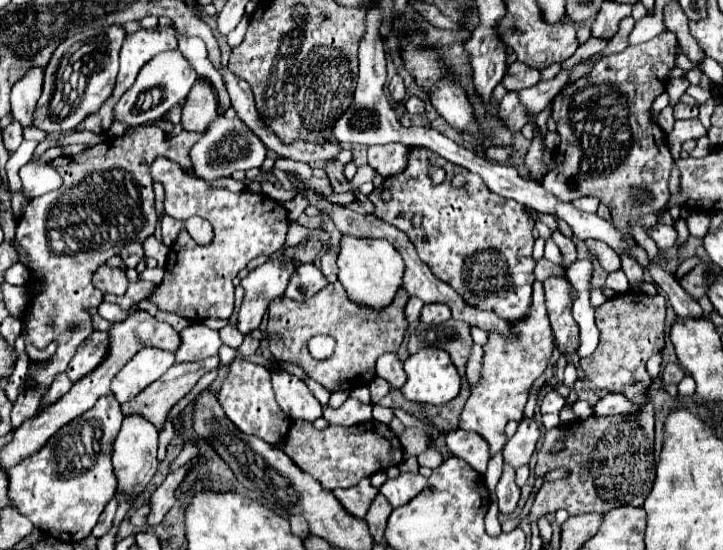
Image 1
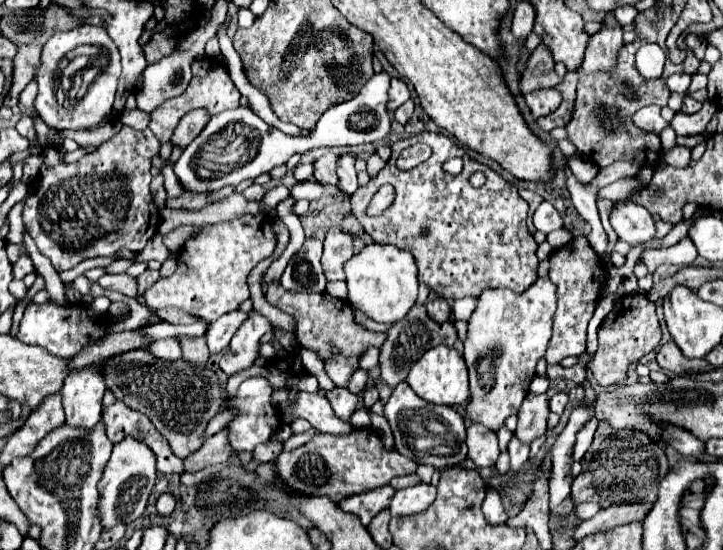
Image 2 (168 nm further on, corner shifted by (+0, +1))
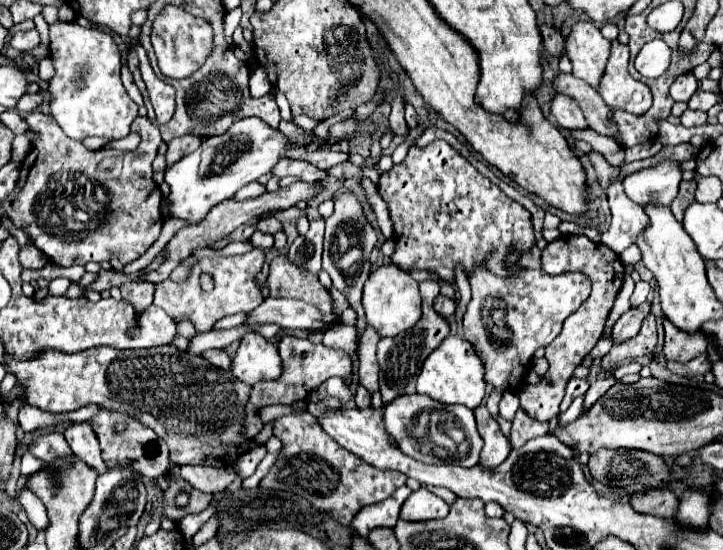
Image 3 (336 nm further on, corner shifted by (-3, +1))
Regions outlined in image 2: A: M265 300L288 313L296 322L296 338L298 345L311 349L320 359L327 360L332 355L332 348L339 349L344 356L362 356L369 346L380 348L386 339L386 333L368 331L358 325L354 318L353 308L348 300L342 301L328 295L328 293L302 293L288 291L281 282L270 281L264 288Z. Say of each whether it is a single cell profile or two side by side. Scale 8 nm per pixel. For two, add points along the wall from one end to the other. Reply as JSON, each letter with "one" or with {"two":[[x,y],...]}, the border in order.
{"A":"one"}

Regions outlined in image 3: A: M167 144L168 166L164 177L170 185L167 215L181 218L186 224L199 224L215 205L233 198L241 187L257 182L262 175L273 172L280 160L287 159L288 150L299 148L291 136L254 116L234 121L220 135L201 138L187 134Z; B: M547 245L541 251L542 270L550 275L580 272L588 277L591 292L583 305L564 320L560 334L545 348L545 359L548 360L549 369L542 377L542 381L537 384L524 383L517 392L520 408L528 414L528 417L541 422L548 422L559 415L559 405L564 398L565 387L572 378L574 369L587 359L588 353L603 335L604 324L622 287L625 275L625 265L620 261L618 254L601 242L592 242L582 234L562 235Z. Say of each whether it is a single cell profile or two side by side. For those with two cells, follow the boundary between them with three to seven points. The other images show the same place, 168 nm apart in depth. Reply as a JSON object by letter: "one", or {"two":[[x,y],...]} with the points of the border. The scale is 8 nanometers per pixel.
{"A":{"two":[[202,138],[201,143],[196,148],[168,166]]},"B":"one"}

